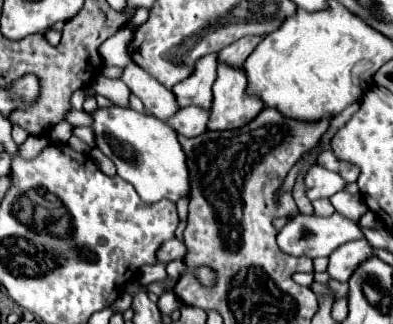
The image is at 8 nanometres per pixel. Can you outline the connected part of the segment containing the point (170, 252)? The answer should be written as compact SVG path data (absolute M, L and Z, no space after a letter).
M169 239L161 245L161 249L157 251L157 261L161 263L169 263L169 261L175 261L175 259L183 259L185 257L185 243L177 241L177 239Z

